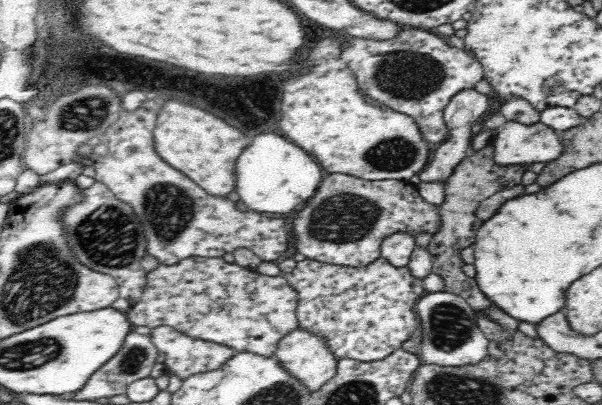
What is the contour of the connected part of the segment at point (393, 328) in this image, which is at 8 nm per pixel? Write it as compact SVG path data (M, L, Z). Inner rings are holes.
M380 257L368 266L352 268L350 266L336 266L322 264L307 258L297 262L292 272L283 277L298 295L295 313L300 327L310 329L312 333L324 337L330 343L336 358L353 358L357 361L372 362L383 359L394 349L400 347L404 340L411 338L418 328L414 304L426 294L423 282L414 278L407 266L396 268L387 260Z

